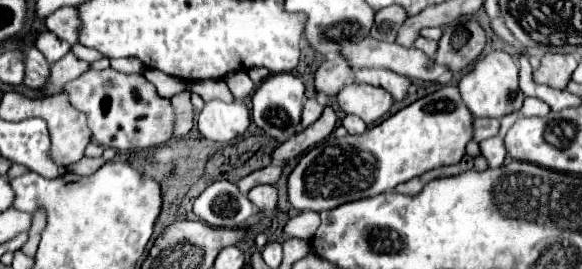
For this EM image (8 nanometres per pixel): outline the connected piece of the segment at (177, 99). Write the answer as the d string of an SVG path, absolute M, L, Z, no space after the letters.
M183 91L183 93L171 97L171 103L173 103L175 113L177 113L177 123L175 123L175 135L177 135L177 137L187 135L187 133L191 131L191 127L193 127L195 109L193 109L189 97L191 97L189 91Z

